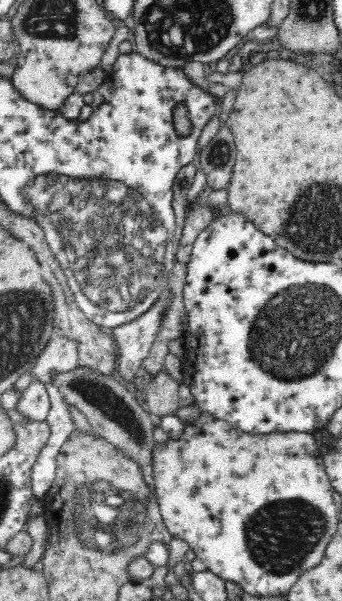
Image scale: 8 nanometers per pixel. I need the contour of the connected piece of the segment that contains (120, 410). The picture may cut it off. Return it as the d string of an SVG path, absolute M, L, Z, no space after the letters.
M78 367L65 374L57 374L53 378L53 385L59 387L69 407L73 406L85 414L96 434L113 446L117 446L140 466L146 485L155 495L153 452L158 444L155 440L157 419L152 413L149 414L143 410L143 406L135 397L135 388L124 384L119 379L101 376L92 370Z

